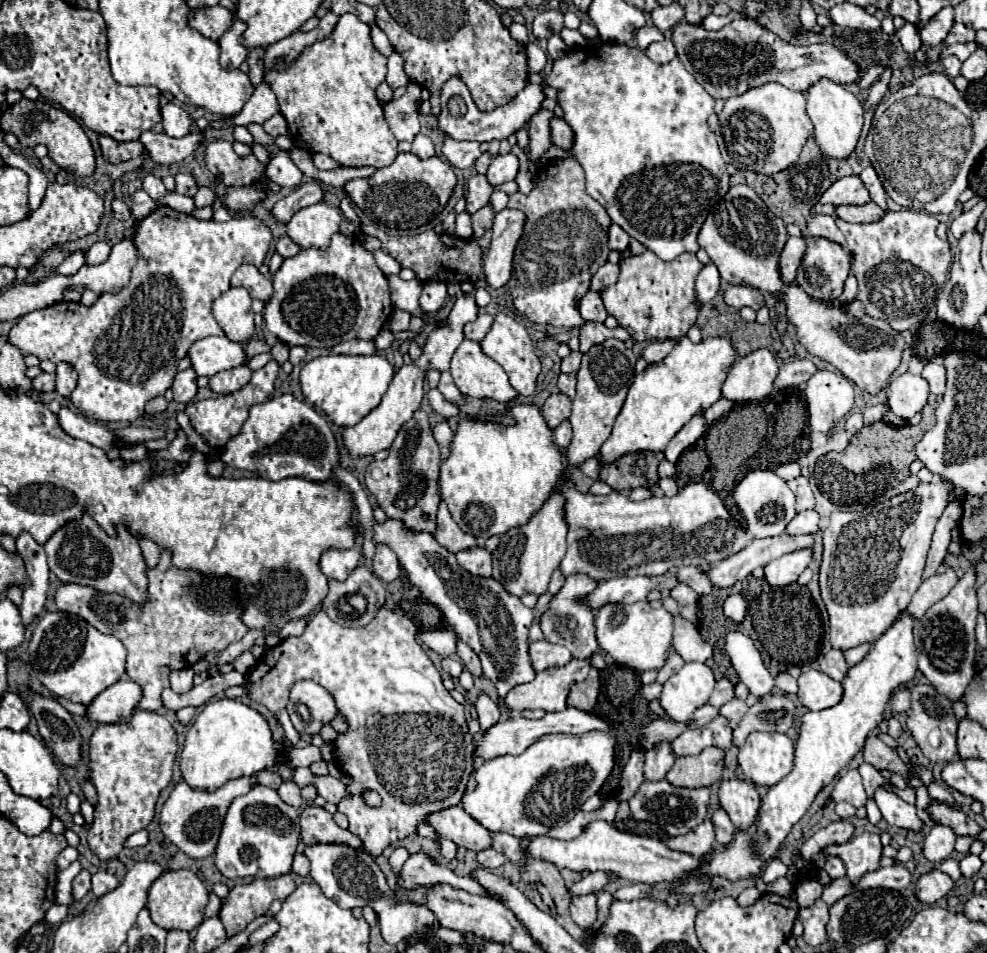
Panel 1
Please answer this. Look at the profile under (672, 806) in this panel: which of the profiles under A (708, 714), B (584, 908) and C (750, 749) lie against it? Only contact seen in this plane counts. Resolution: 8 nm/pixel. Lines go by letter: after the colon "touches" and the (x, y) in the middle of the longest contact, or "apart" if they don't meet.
A: apart
B: apart
C: apart

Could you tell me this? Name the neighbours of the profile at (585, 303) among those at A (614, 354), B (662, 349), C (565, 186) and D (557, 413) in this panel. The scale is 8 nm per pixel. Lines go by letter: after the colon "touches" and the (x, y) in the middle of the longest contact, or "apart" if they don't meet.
A: apart
B: apart
C: touches (576, 305)
D: apart

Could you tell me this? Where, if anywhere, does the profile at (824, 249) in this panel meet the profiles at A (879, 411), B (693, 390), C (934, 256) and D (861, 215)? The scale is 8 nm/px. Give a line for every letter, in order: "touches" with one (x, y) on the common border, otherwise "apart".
A: apart
B: apart
C: touches (849, 256)
D: apart

